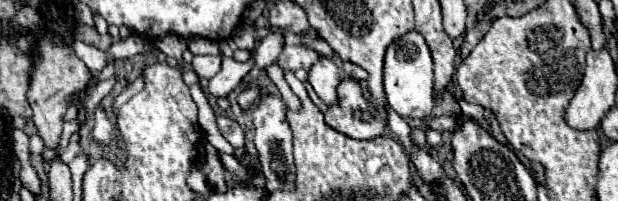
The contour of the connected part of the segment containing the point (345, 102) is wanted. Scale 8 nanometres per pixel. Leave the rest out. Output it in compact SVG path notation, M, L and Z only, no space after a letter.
M352 77L340 81L338 101L328 107L324 119L326 125L352 139L374 139L386 129L386 119L366 101L360 83Z

